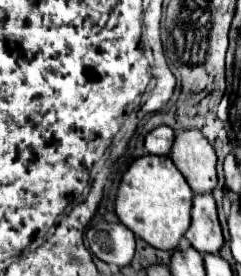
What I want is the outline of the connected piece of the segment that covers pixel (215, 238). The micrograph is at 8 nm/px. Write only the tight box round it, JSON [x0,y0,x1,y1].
[184,194,224,254]

